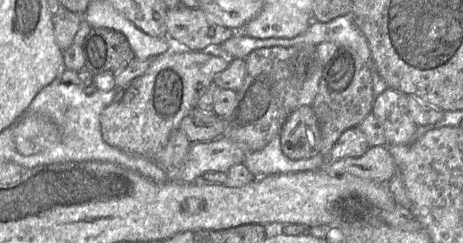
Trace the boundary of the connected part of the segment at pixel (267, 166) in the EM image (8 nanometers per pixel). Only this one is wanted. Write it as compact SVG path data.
M278 135L262 149L249 152L243 164L255 178L259 178L271 174L317 170L322 168L324 162L325 157L321 153L309 159L289 159L281 150Z

